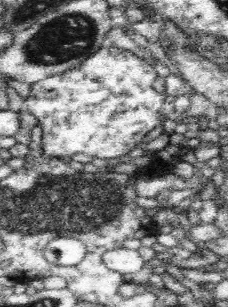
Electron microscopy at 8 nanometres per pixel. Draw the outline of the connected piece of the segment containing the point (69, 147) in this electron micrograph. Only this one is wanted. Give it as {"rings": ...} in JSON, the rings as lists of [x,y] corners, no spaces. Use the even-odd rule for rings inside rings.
{"rings":[[[105,45],[78,66],[32,83],[22,108],[38,120],[42,129],[41,158],[64,160],[74,154],[86,154],[111,162],[128,156],[134,148],[144,147],[146,136],[161,124],[160,109],[166,97],[155,89],[156,78],[155,68],[134,53]]]}

